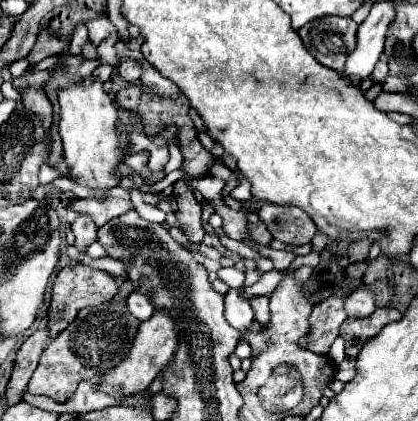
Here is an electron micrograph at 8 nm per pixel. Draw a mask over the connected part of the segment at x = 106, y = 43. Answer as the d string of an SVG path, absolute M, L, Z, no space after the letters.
M112 35L112 37L104 39L104 41L98 45L98 59L100 59L100 63L112 65L112 59L118 59L116 53L112 53L116 41L118 41L118 35Z

